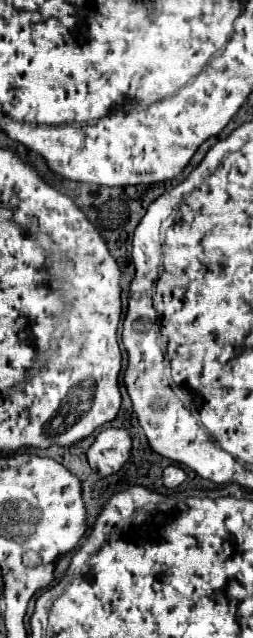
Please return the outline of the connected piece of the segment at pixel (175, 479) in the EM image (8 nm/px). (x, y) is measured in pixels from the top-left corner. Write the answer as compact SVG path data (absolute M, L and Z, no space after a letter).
M169 465L163 471L163 479L165 479L167 489L177 489L185 481L185 471L181 467L177 467L177 465Z

